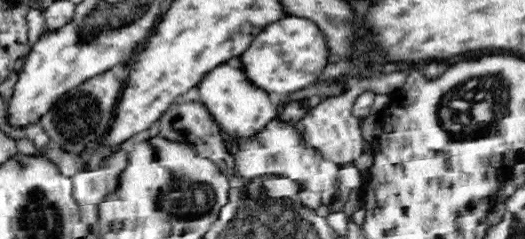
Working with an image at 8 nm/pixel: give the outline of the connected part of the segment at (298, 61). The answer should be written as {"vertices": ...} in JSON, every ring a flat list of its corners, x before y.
{"vertices":[[285,17,267,25,255,39,253,45,243,53,241,61,245,65,247,79,267,93,293,93,309,87,321,77,327,65,327,39,313,21,303,17]]}

